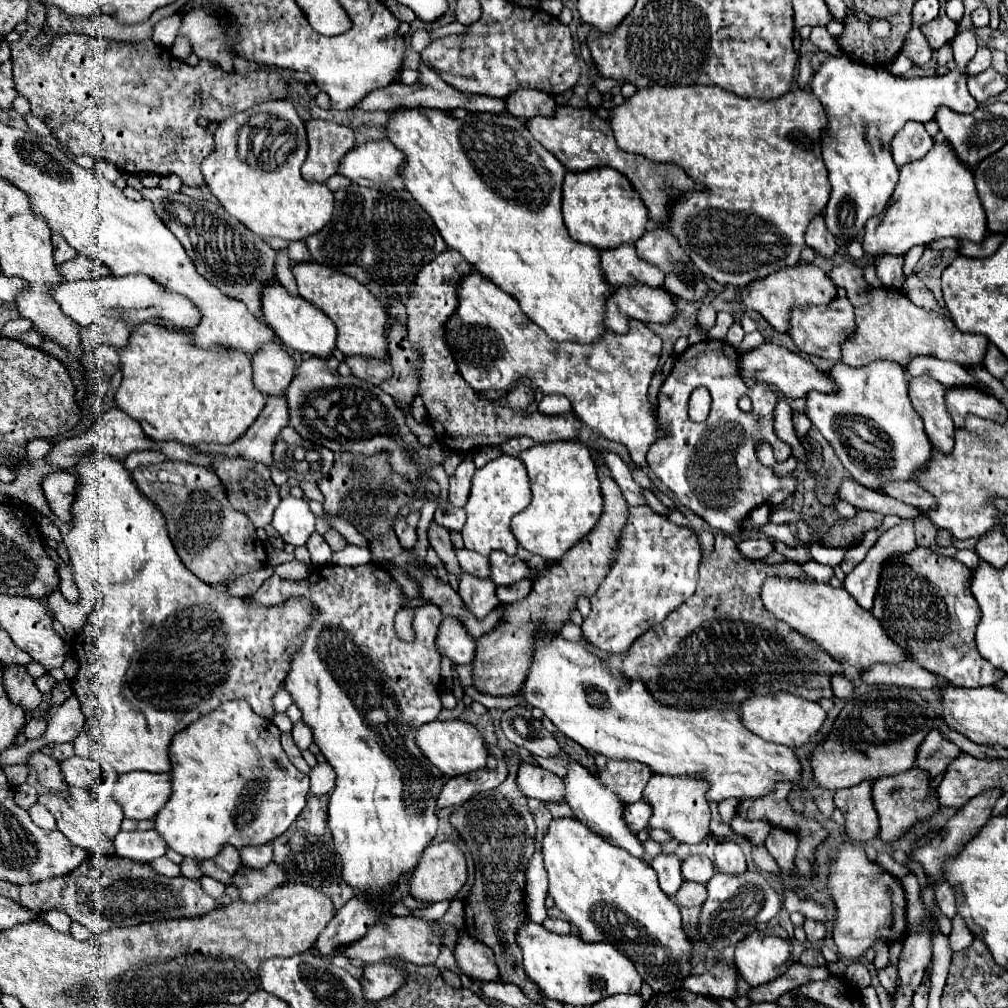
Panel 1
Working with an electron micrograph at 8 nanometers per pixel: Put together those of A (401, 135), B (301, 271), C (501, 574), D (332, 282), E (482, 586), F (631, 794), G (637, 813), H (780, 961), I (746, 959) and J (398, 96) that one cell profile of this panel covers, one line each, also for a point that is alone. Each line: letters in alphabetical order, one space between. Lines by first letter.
A
B D
C
E
F
G
H I
J

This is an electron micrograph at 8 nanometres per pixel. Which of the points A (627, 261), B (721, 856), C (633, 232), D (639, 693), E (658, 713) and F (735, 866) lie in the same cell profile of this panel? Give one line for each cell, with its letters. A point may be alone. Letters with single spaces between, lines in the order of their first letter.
A
B F
C
D E

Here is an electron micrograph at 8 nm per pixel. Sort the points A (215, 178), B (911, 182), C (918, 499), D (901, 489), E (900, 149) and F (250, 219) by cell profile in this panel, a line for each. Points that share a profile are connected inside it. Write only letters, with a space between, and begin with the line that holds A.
A F
B
C D
E

